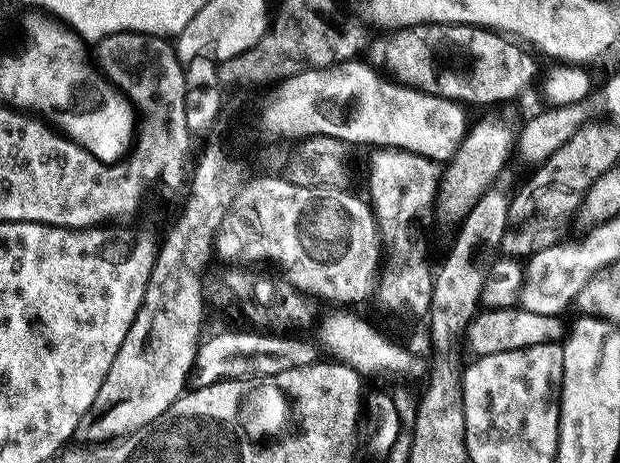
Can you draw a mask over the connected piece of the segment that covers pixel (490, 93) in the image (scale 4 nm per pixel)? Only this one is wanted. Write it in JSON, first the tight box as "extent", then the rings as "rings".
{"extent":[381,25,538,106],"rings":[[[435,25],[399,30],[382,45],[381,68],[393,80],[420,92],[433,96],[447,97],[463,106],[498,105],[501,101],[510,101],[518,97],[534,81],[538,65],[534,62],[535,54],[527,51],[521,44],[515,43],[509,36],[494,32],[493,29],[482,29],[479,25]]]}

